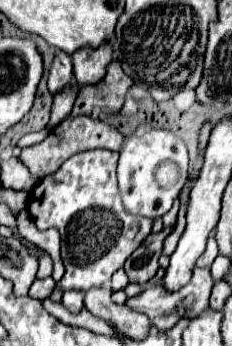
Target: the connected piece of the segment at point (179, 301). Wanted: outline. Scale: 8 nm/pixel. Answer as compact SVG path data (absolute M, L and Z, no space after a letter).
M194 268L192 270L192 280L182 286L176 292L166 290L162 284L156 286L148 286L142 294L138 294L136 298L128 298L126 304L130 304L130 308L146 314L150 318L150 322L160 328L160 330L170 330L174 322L178 322L180 318L194 318L198 316L202 310L208 308L208 298L210 298L210 290L212 290L212 276L210 276L210 268Z

